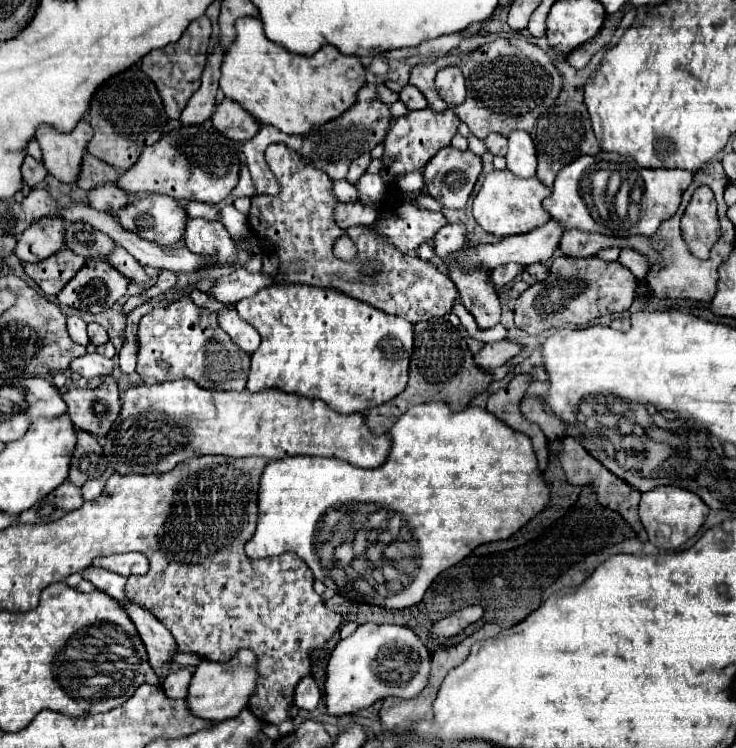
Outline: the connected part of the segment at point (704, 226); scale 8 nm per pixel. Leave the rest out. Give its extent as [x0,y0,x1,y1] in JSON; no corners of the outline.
[682,187,720,259]

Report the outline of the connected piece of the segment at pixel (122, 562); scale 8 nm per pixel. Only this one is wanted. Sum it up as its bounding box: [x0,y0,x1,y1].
[92,553,148,577]

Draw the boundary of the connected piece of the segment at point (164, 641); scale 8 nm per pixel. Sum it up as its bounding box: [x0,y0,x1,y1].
[122,603,176,667]

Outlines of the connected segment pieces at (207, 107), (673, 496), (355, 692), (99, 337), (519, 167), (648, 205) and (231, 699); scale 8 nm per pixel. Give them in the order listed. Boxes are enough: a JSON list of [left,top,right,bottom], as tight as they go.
[[180,41,224,125],[638,485,710,549],[326,623,430,715],[88,323,108,345],[506,131,536,179],[638,169,692,235],[188,649,258,721]]

